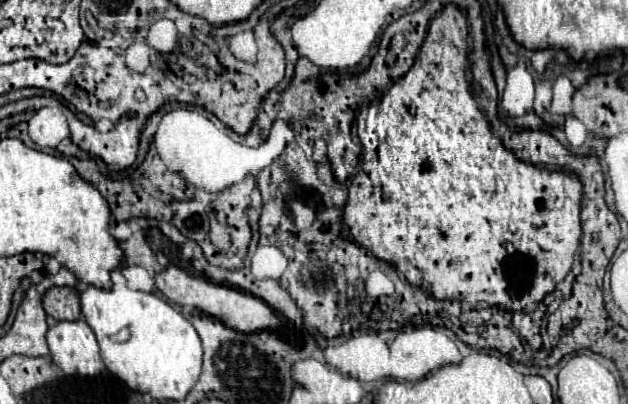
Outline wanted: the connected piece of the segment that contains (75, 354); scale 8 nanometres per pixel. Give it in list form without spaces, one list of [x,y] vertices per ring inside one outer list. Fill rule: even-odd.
[[[83,318],[51,326],[47,332],[47,344],[53,362],[67,376],[93,378],[105,368],[95,334]]]

